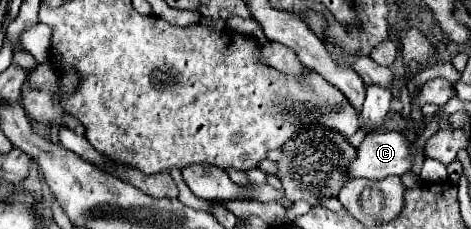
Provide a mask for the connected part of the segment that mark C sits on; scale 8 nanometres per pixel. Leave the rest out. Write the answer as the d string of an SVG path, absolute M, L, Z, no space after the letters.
M399 131L387 133L371 133L363 139L361 147L357 149L357 159L349 165L349 179L365 177L365 179L385 179L389 175L405 175L411 171L413 165L413 143L407 141L405 135Z

